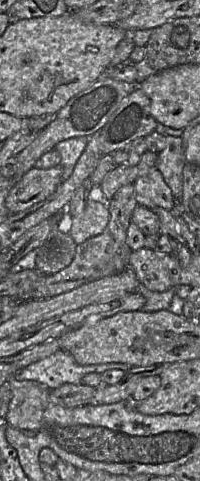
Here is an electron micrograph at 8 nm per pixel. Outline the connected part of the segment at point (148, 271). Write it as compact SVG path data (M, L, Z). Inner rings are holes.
M147 247L131 252L129 267L134 270L141 285L156 292L164 292L178 285L182 269L171 253Z

